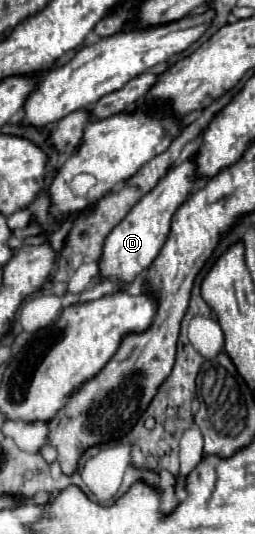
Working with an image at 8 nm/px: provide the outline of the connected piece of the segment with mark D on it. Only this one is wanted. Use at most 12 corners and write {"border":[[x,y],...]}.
{"border":[[189,159],[107,235],[99,273],[127,289],[153,263],[195,183]]}

